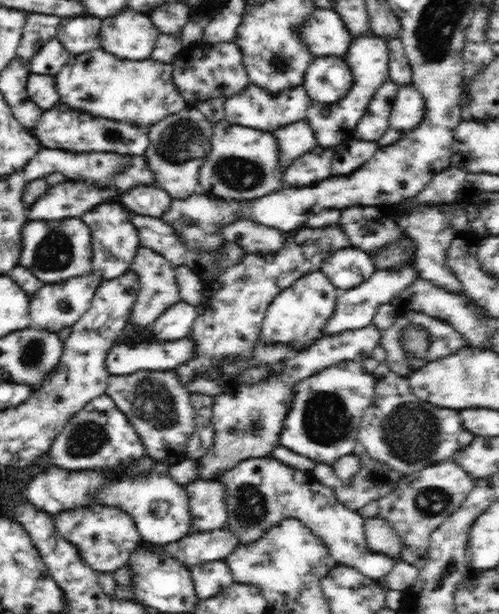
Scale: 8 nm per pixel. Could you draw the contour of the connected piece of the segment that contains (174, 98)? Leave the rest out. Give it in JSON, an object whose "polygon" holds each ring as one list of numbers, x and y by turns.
{"polygon":[[98,47,72,56,68,64,54,76,54,80,60,102,70,108,78,108,84,112,88,108,90,114,102,118,126,120,131,125,150,127,188,105,176,88,172,72,171,63,158,62,152,58,136,61,118,58]]}

